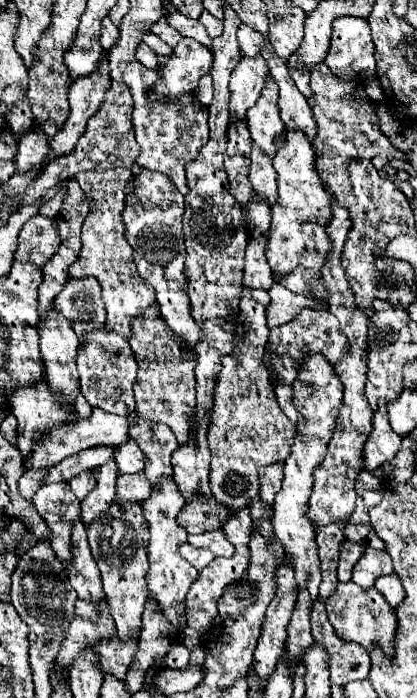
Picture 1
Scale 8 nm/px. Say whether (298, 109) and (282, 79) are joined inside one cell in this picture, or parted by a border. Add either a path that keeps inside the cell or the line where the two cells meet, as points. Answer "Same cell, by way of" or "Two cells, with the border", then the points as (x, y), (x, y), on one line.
Same cell, by way of (291, 96)

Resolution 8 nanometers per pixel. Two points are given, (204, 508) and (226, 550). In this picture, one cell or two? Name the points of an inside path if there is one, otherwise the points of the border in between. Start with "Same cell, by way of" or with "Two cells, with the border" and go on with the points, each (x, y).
Two cells, with the border (189, 534), (203, 534), (207, 531), (211, 532), (223, 528)

